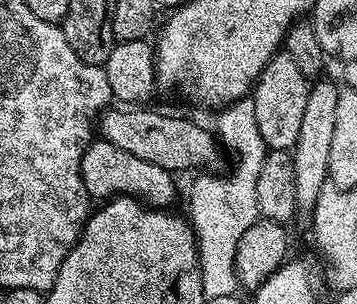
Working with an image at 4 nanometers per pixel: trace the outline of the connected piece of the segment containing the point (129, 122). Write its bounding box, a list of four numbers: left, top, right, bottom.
[97,106,221,173]

